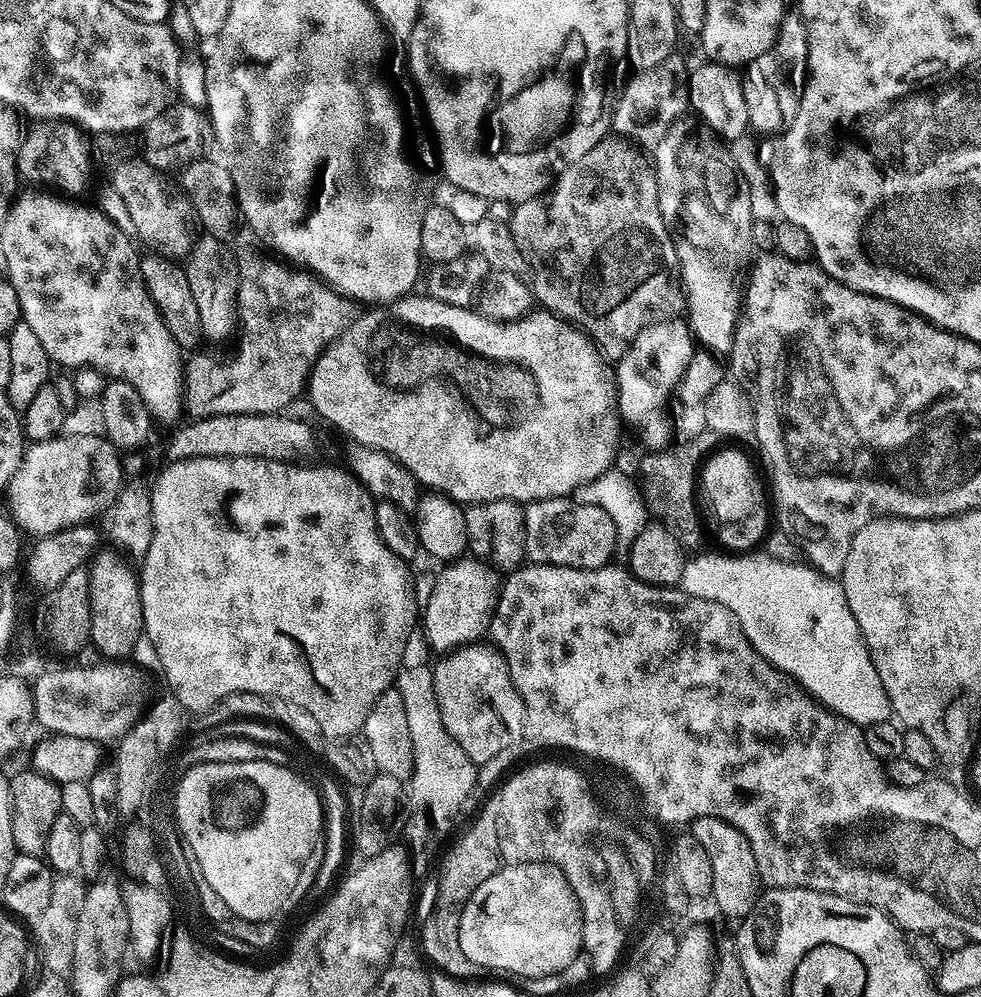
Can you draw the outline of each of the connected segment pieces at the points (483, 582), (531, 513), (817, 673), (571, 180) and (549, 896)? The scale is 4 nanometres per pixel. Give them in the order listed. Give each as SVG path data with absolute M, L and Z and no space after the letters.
M461 558L445 563L441 572L435 573L434 590L430 590L430 602L422 606L422 631L428 640L428 647L433 653L447 654L463 644L475 644L480 636L489 631L492 626L492 615L500 597L502 576L491 564L479 558Z
M567 496L533 500L524 509L524 555L534 564L553 564L567 568L600 568L617 551L614 522L598 506L582 504Z
M764 550L747 554L715 551L701 551L696 554L701 556L685 559L678 585L681 592L726 606L738 618L754 650L793 676L831 712L861 726L889 719L892 704L878 670L874 670L858 622L850 614L839 579L824 576L804 562L778 562Z
M623 138L600 140L598 146L594 146L594 150L589 150L583 158L578 158L578 162L571 164L566 171L561 172L556 177L547 195L523 200L520 204L515 205L511 212L510 227L512 237L524 259L535 303L541 309L559 316L560 319L579 326L592 339L592 343L600 349L600 354L605 361L619 362L624 357L624 351L628 349L628 345L632 343L632 339L642 330L646 330L646 326L657 324L663 320L675 320L685 311L686 297L684 295L684 285L680 283L680 263L676 253L678 244L674 239L672 229L660 217L658 190L656 189L653 165L650 163L649 157L632 140Z
M516 864L501 866L494 874L490 874L490 878L486 878L486 882L482 882L482 886L478 886L478 890L474 890L474 894L470 894L470 898L466 902L466 906L460 915L460 925L458 926L458 942L462 946L462 954L466 954L466 958L470 958L470 962L474 962L481 970L488 968L492 972L509 972L512 978L521 976L522 978L544 978L547 975L558 974L562 970L566 970L566 966L574 963L582 952L584 939L582 938L582 914L580 913L580 903L578 898L574 898L574 890L570 890L570 882L566 882L566 878L552 864Z

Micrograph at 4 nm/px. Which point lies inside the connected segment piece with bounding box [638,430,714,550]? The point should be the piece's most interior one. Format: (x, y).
(668, 478)

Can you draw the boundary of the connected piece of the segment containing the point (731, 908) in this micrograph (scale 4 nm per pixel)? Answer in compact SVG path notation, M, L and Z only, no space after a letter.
M713 816L693 820L690 835L698 842L702 842L702 850L706 850L706 855L710 858L710 866L714 869L711 899L716 900L721 914L736 916L735 918L748 916L752 907L756 905L758 893L762 888L754 850L750 850L750 842L746 842L743 834L734 826L730 826L730 822L722 822L722 818Z

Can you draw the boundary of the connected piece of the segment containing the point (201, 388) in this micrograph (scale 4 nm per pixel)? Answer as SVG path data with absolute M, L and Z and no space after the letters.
M244 252L236 256L240 285L236 295L238 324L244 327L240 336L240 353L232 368L212 368L208 360L196 360L187 365L184 373L184 402L193 417L221 416L222 414L280 414L287 404L295 402L305 391L308 375L316 360L328 345L333 344L352 325L358 315L353 301L340 292L332 291L319 276L275 255Z

